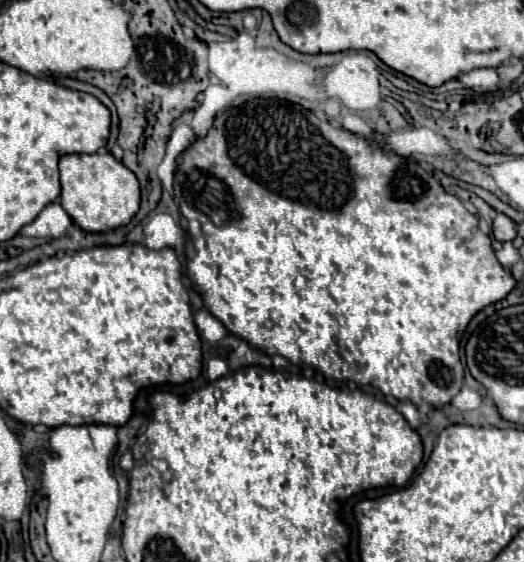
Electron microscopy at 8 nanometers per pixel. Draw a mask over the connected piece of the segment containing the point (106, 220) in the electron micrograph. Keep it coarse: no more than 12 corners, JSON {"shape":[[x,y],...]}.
{"shape":[[110,151],[60,157],[60,205],[88,233],[128,225],[138,179]]}

